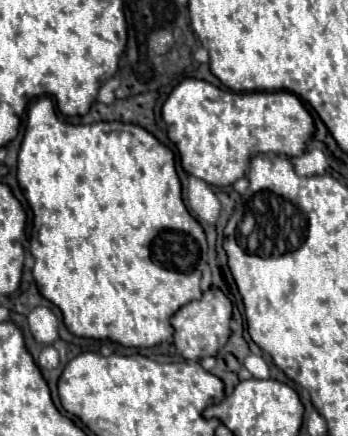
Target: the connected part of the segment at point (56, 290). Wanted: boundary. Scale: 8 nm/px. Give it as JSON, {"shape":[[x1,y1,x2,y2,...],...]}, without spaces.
{"shape":[[39,98,29,106,27,112,27,128,25,138,19,150,19,164,17,164,17,180,19,186,33,208,33,232,31,232,31,254,35,258,33,276,37,282,39,292,51,300,55,306,61,308,63,320,67,328,81,338,97,338,97,340,113,340,123,346,131,348,151,348,155,344,167,342,173,338,173,326,169,324,169,318,187,302,201,298,201,274,207,264,207,240,201,224,189,214,183,196,181,196,181,180,175,170,175,156,173,152,161,144,151,132,137,124,123,124,123,122,95,122,95,124,79,124,73,126,65,120,61,120,53,108,51,98]]}

